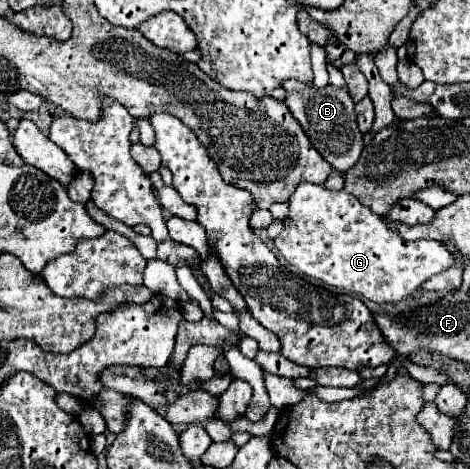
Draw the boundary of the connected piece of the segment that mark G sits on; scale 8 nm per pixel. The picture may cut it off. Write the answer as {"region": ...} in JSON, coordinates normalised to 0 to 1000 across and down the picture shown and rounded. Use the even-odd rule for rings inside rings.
{"region":[[[643,388],[630,409],[617,422],[617,452],[604,469],[604,490],[583,507],[570,512],[566,488],[540,486],[540,497],[555,512],[568,516],[581,527],[596,563],[621,580],[621,584],[640,588],[651,586],[687,606],[709,610],[723,620],[770,631],[791,644],[847,644],[864,631],[872,631],[902,597],[915,588],[928,588],[953,571],[962,571],[962,542],[928,512],[885,512],[868,516],[855,512],[843,495],[826,490],[821,478],[804,456],[791,456],[774,435],[766,435],[762,422],[749,422],[749,414],[723,405],[723,409],[702,409],[689,397],[655,392]]]}

